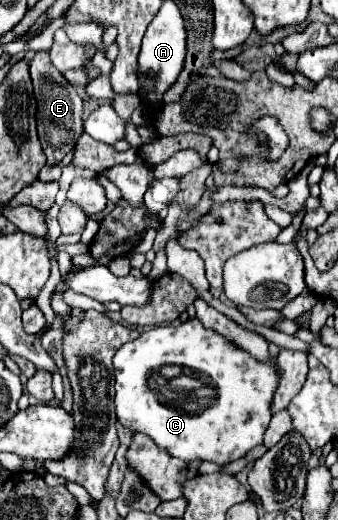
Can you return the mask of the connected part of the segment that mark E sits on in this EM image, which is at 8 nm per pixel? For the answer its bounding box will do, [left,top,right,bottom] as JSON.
[30,50,84,166]

